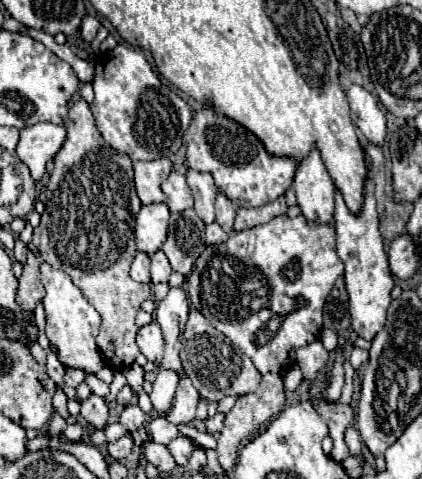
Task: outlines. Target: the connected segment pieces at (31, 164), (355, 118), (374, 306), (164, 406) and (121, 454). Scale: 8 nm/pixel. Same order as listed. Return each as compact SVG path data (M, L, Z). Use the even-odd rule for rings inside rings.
M36 123L20 131L16 147L18 159L30 169L34 181L40 181L48 159L52 159L64 141L64 127L54 123Z
M350 85L346 95L352 109L352 123L362 131L366 139L382 145L386 137L386 117L378 107L376 97L360 85Z
M370 177L366 179L366 199L364 199L364 207L360 215L352 215L342 195L336 193L334 223L336 223L338 255L346 265L344 281L346 281L346 291L350 295L352 327L358 333L358 337L372 341L376 333L380 333L380 329L384 327L386 309L392 301L390 291L394 287L394 279L388 267L388 257L382 249L382 237L378 231L378 215L376 215L376 199L374 199L374 183L370 181Z
M158 371L156 381L152 383L152 393L150 393L154 411L166 413L172 407L176 385L178 385L178 375L176 373L172 373L172 371Z
M122 437L122 439L114 441L114 443L108 443L108 453L110 453L110 457L114 461L124 461L124 457L130 455L132 447L134 447L132 437Z

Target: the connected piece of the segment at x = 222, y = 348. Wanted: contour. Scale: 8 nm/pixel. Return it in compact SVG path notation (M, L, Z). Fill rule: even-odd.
M190 309L188 323L184 329L184 347L180 351L180 359L184 365L184 373L190 377L194 387L198 389L200 397L206 401L220 401L228 395L242 397L248 393L254 393L260 383L260 371L244 357L242 349L238 345L232 345L222 333L216 333L212 325L204 319L204 315L198 309Z

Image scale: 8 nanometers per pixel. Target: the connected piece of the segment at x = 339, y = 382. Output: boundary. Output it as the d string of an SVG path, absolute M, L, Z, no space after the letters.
M334 363L332 381L328 387L328 401L338 401L342 387L344 387L344 367L342 367L342 363Z

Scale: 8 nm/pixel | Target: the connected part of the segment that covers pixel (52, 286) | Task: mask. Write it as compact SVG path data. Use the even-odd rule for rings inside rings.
M42 265L42 283L46 289L44 307L46 307L46 337L52 343L52 349L58 361L64 367L78 369L102 369L104 359L96 345L96 335L100 327L98 311L84 299L82 291L70 281L64 271L58 271L50 265Z

